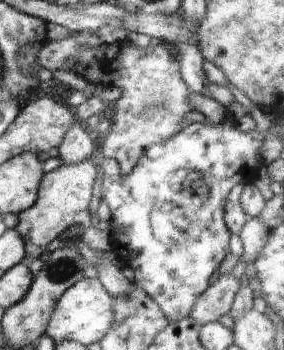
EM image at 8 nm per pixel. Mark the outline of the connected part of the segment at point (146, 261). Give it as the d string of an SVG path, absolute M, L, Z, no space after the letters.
M228 116L227 119L224 118L221 123L213 123L207 118L206 124L189 124L185 126L181 132L173 135L171 139L148 148L129 174L124 175L119 170L116 160L105 159L101 164L101 168L103 168L103 180L101 180L102 199L107 203L111 211L111 245L109 247L114 251L117 257L126 263L127 267L133 270L133 284L143 289L143 292L146 292L159 305L161 312L163 312L169 323L189 317L194 302L199 298L202 292L205 292L206 288L209 288L209 278L213 276L213 272L217 270L217 267L223 262L223 258L230 252L229 238L231 238L231 234L224 219L226 198L235 185L243 183L249 184L257 178L259 170L264 165L261 152L263 137L264 136L257 130L247 133L239 132L237 122L230 116Z

